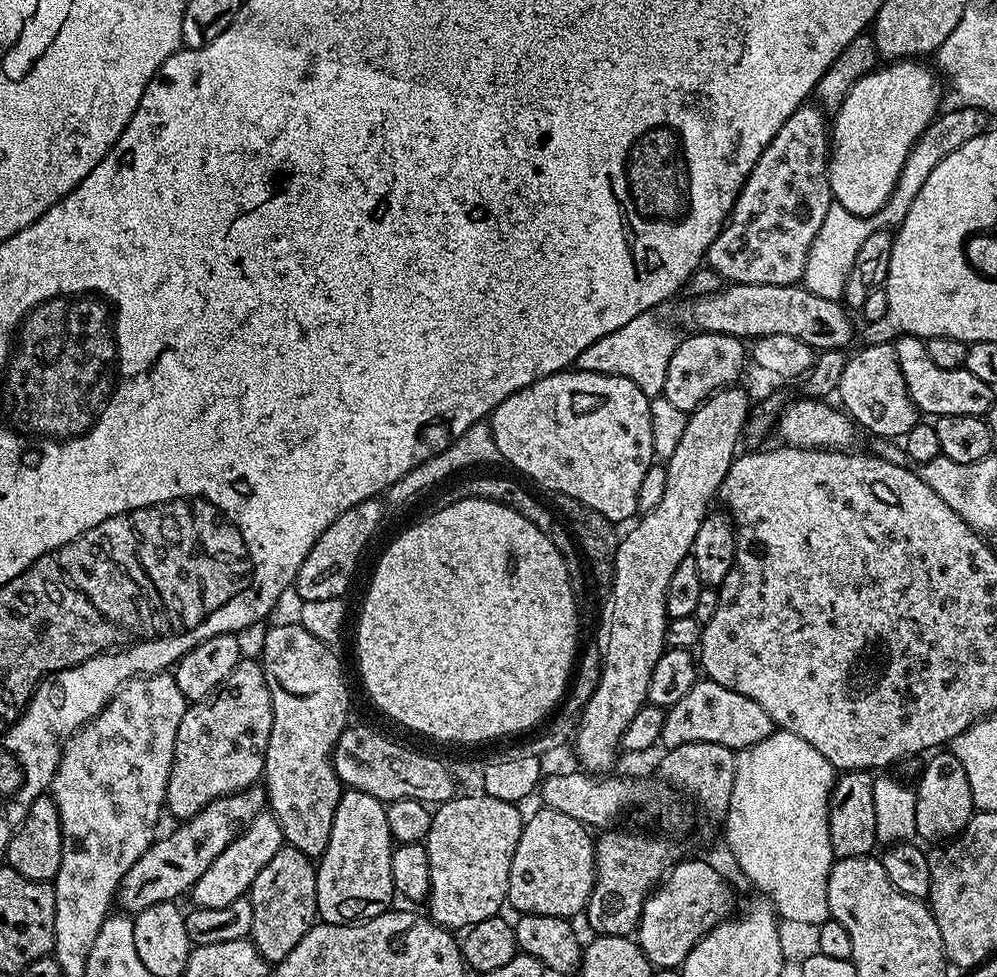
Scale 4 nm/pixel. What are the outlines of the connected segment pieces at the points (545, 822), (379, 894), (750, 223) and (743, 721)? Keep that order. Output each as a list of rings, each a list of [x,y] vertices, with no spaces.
[[[543,806],[531,817],[525,819],[524,829],[518,838],[514,858],[510,862],[510,882],[507,903],[517,908],[517,913],[542,914],[576,918],[588,906],[588,899],[596,881],[596,840],[593,833],[582,823],[567,814]]]
[[[345,791],[334,814],[329,845],[316,864],[316,910],[323,923],[360,924],[363,920],[381,916],[393,907],[394,889],[390,874],[393,847],[390,826],[386,822],[385,801],[365,792]]]
[[[816,106],[794,110],[762,150],[762,158],[750,170],[732,213],[708,247],[707,267],[721,281],[766,286],[803,281],[810,246],[834,202],[828,181],[830,124],[823,115]]]
[[[700,678],[690,694],[682,698],[682,702],[665,711],[660,739],[665,749],[677,748],[690,742],[718,742],[718,746],[739,750],[762,742],[773,731],[770,714],[766,714],[766,710],[762,710],[754,698],[746,698],[746,694],[726,690],[726,686],[718,682]]]

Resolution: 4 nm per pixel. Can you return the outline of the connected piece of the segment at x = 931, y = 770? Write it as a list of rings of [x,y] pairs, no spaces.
[[[940,750],[924,768],[920,785],[915,785],[916,834],[921,841],[948,842],[960,835],[970,822],[974,811],[970,794],[970,778],[966,778],[966,766],[950,750]]]

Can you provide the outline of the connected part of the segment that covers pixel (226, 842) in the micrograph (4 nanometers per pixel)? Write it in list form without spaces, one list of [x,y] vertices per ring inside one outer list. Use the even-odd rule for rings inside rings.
[[[263,787],[243,788],[240,792],[210,802],[198,814],[177,823],[175,825],[177,828],[169,836],[161,835],[153,840],[152,845],[142,854],[142,858],[138,858],[138,862],[134,862],[134,866],[130,866],[127,878],[120,883],[120,888],[116,891],[119,907],[121,904],[124,907],[121,909],[125,913],[135,914],[150,906],[179,901],[179,896],[183,892],[185,895],[192,889],[194,882],[198,882],[198,878],[202,878],[202,874],[206,874],[210,862],[214,862],[214,858],[218,858],[218,854],[222,854],[222,850],[226,850],[226,846],[230,846],[230,842],[234,842],[234,838],[241,836],[246,830],[246,826],[250,822],[254,822],[254,818],[258,818],[258,814],[265,812],[267,804],[268,794]]]

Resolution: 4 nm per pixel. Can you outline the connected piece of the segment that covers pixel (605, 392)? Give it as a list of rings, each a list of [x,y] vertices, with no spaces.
[[[579,370],[555,372],[510,394],[510,398],[493,410],[490,417],[492,437],[500,451],[500,460],[513,464],[521,477],[529,476],[534,483],[552,492],[561,492],[569,496],[569,501],[584,504],[610,521],[631,521],[638,512],[642,480],[654,464],[649,401],[649,396],[642,394],[630,378]]]

